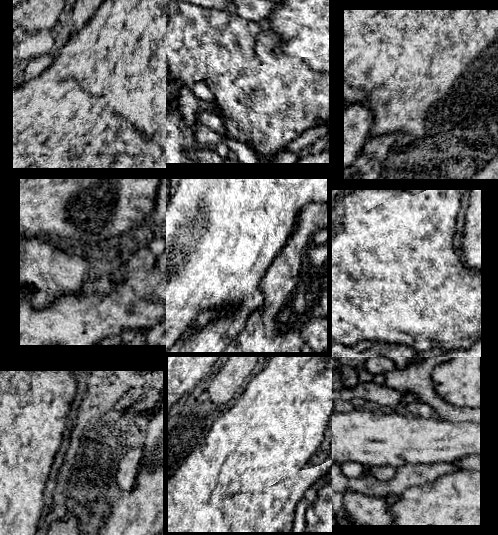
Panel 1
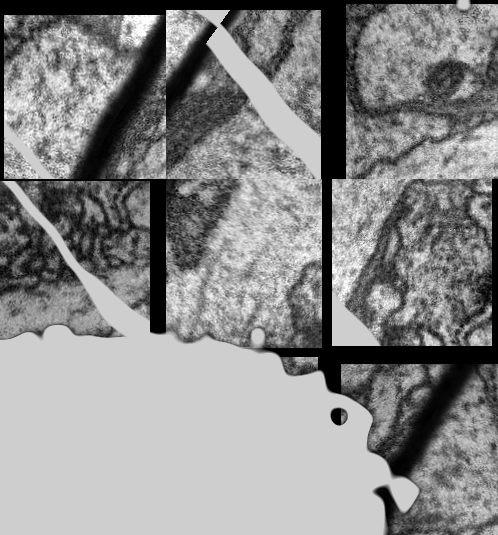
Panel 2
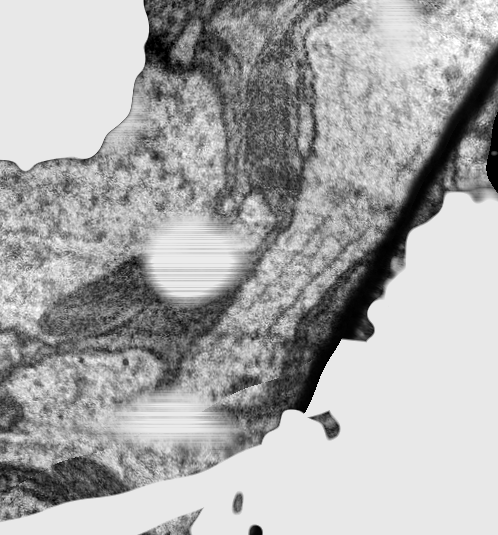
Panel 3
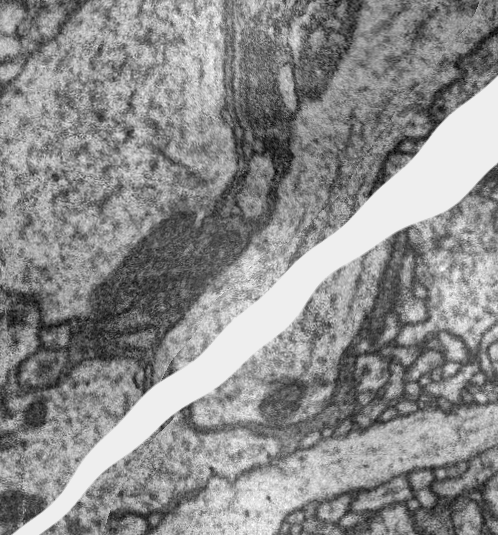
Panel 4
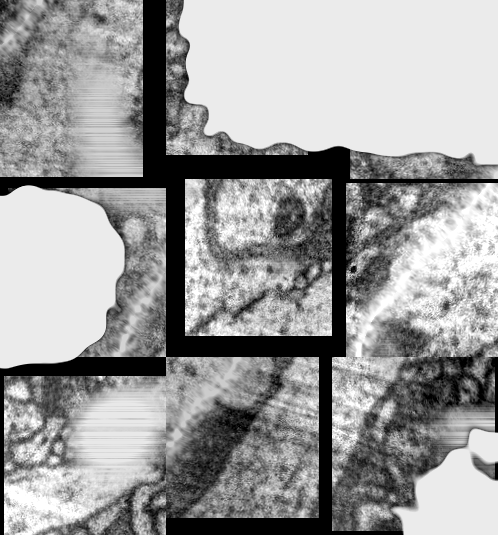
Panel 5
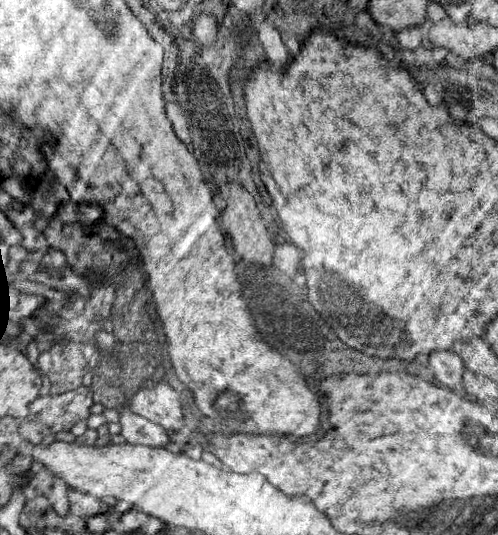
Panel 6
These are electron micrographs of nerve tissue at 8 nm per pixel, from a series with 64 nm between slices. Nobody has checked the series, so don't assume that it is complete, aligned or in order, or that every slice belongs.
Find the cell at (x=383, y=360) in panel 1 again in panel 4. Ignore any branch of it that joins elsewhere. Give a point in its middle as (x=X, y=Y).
(x=429, y=360)

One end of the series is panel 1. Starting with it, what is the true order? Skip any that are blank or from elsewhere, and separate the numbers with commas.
1, 4, 2, 5, 6, 3

